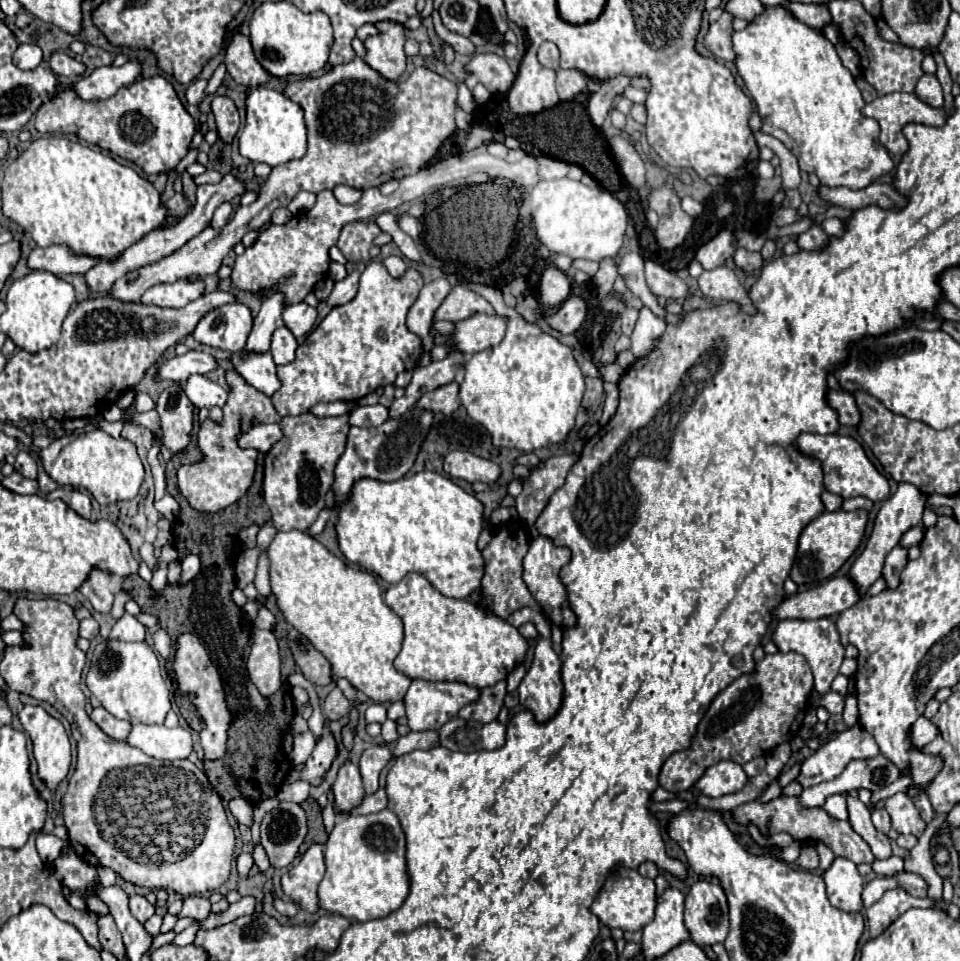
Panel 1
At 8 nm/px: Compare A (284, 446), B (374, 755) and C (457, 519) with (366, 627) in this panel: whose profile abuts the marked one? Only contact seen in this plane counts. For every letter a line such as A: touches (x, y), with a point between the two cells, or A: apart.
A: touches (292, 530)
B: apart
C: touches (365, 570)

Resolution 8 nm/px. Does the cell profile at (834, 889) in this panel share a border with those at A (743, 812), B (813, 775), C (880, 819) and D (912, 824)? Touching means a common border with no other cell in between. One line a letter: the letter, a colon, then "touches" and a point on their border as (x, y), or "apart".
A: touches (847, 858)
B: apart
C: apart
D: apart

